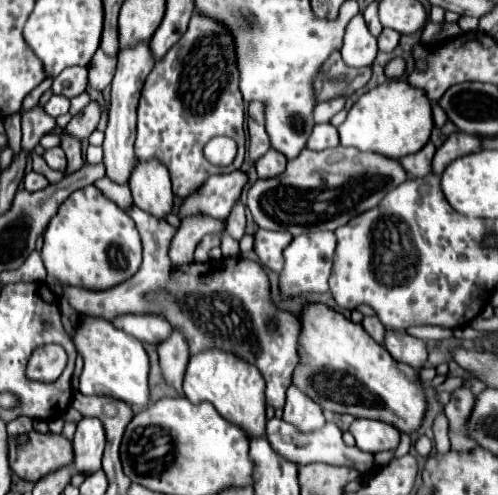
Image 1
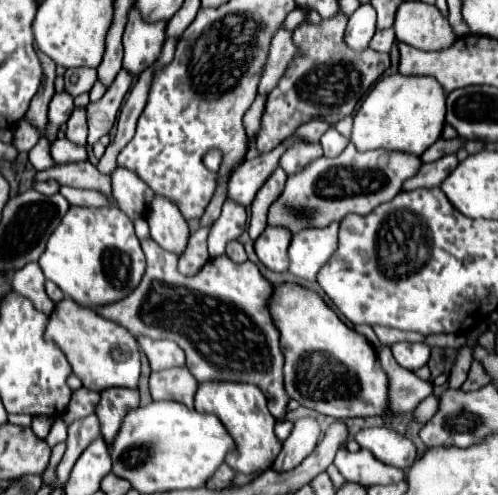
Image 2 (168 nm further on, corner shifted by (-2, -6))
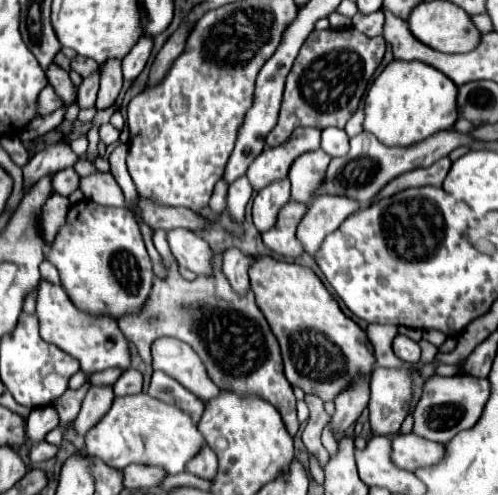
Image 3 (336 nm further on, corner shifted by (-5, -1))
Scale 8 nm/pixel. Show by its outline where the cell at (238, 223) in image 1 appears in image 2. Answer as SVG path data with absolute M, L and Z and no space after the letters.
M230 241L230 243L228 243L226 255L228 255L234 263L244 263L244 261L248 261L246 251L244 251L244 247L242 247L238 241Z

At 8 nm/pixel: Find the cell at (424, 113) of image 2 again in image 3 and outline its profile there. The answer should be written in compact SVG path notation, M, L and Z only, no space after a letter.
M393 60L383 68L383 72L373 80L367 96L365 96L365 120L363 130L375 134L387 146L411 146L417 144L437 132L453 128L457 120L455 110L455 82L449 80L445 74L435 70L433 66L425 66L423 62L399 62Z

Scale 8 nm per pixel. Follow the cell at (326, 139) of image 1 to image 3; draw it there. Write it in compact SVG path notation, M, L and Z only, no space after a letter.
M325 128L321 136L321 148L329 156L341 156L349 150L349 136L341 128Z

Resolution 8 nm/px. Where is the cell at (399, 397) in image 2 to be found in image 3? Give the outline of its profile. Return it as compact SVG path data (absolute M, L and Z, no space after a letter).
M375 368L371 374L369 420L373 434L397 434L413 400L413 378L407 368Z

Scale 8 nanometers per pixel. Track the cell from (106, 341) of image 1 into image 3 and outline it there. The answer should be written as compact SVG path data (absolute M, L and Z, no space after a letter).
M39 282L37 288L37 316L41 338L49 344L55 344L69 356L77 358L81 370L87 374L101 372L107 368L127 370L131 366L129 342L117 326L117 320L111 316L95 316L79 310L65 294L61 286L51 286L49 282Z

